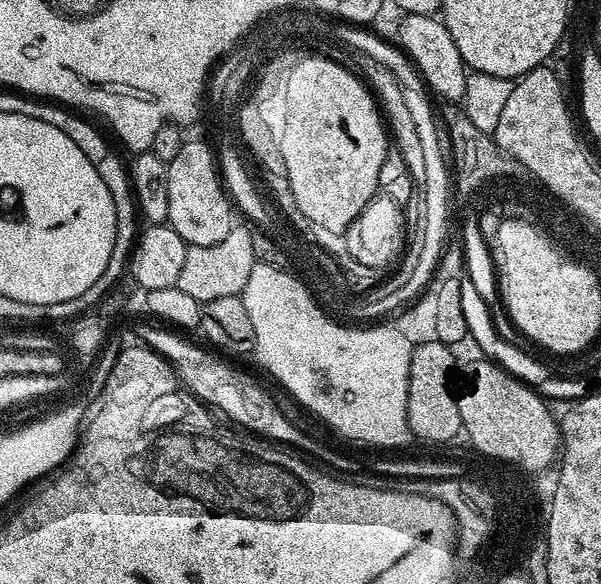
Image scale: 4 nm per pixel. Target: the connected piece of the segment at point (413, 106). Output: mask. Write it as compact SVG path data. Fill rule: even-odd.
M329 20L324 23L324 33L333 34L337 30L337 34L341 37L341 42L345 46L350 46L350 51L365 53L367 57L377 60L379 63L386 65L387 68L398 78L403 92L403 99L407 104L407 109L411 112L412 123L415 124L416 133L419 135L420 146L423 148L424 157L424 175L426 180L423 183L425 189L425 200L423 199L424 215L423 223L425 231L423 232L423 252L420 253L420 266L413 272L413 276L409 279L409 286L404 289L396 287L392 292L388 293L388 298L375 299L370 297L367 302L361 306L361 314L365 320L381 320L384 314L400 311L402 308L408 307L414 300L420 298L425 292L426 287L432 282L434 274L437 271L438 262L441 259L443 251L447 246L447 237L445 238L445 229L449 226L449 190L451 194L451 166L447 161L447 154L441 151L441 140L443 144L443 134L439 129L439 118L435 113L435 106L429 103L431 99L430 91L422 81L416 67L409 59L409 55L402 49L400 45L394 44L392 41L383 39L379 35L373 33L372 29L366 28L361 24L341 24L336 21Z

